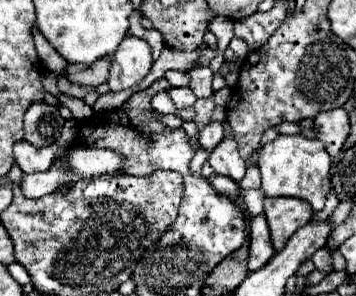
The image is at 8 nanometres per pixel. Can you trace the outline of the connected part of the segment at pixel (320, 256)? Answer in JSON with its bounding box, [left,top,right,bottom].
[311,248,331,272]

